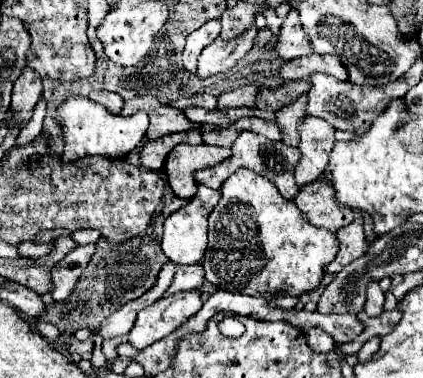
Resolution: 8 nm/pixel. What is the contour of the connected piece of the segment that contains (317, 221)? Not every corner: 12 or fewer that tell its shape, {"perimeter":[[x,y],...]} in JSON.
{"perimeter":[[325,179],[301,187],[295,205],[313,227],[337,233],[355,215]]}

